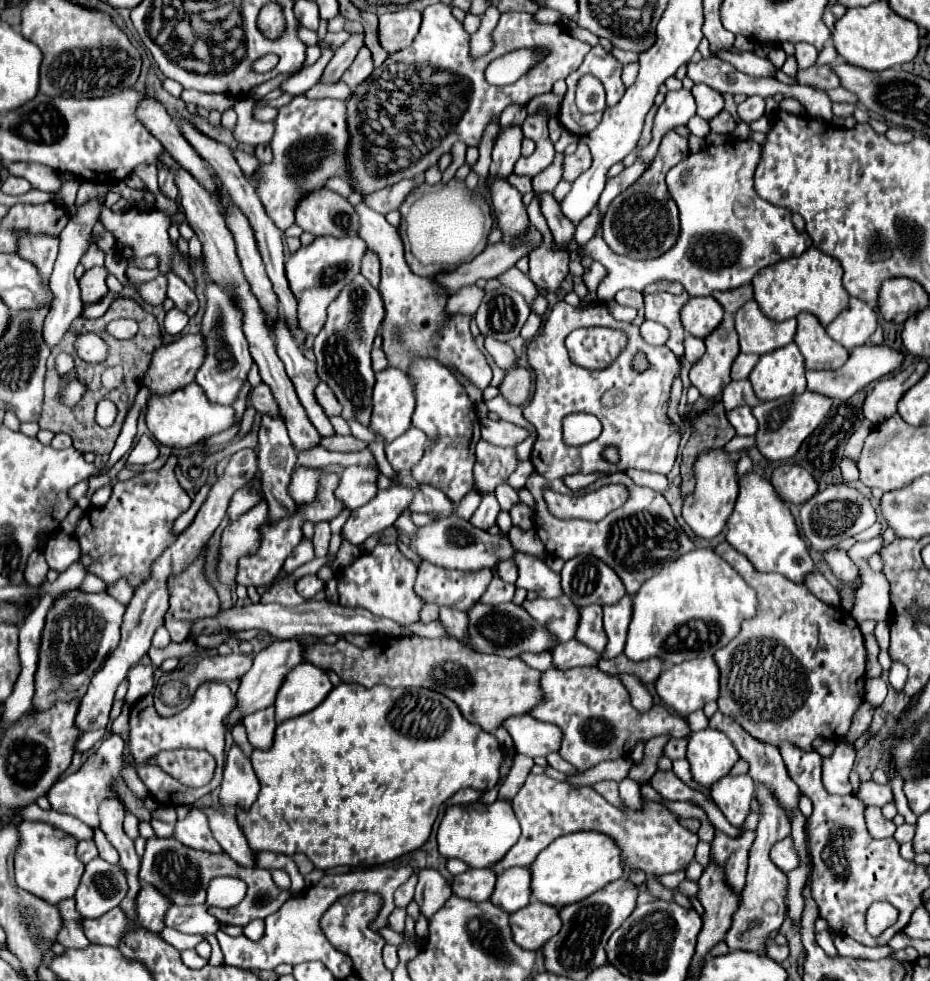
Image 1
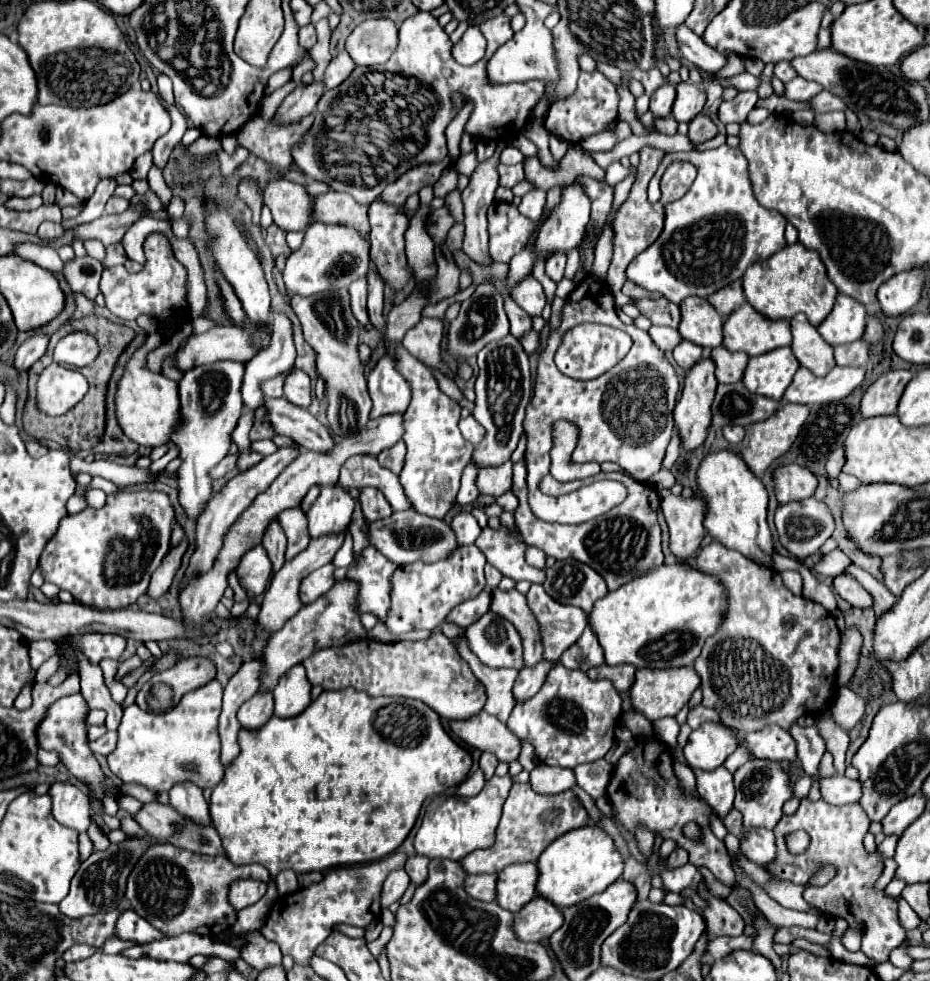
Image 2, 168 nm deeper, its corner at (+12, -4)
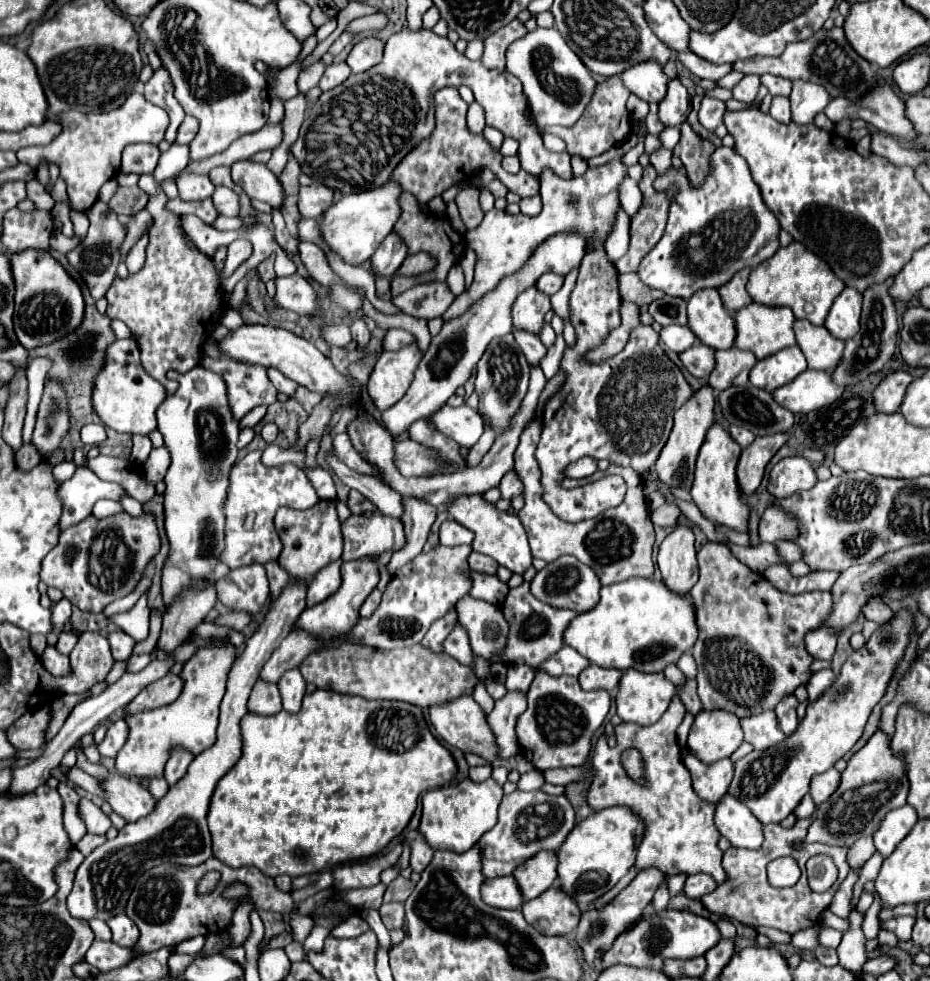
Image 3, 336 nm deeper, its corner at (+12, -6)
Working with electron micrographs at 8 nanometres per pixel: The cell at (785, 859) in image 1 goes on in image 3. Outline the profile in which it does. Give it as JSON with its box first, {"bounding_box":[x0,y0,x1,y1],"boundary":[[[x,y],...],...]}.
{"bounding_box":[715,793,763,849],"boundary":[[[729,793],[715,803],[715,827],[733,847],[755,849],[763,843],[763,825],[755,815]]]}

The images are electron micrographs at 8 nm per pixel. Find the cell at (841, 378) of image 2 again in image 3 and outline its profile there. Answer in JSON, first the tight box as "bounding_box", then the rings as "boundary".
{"bounding_box":[771,369,843,413],"boundary":[[[807,369],[797,379],[793,379],[793,383],[779,387],[771,395],[791,413],[809,413],[817,407],[833,403],[841,391],[843,387],[835,387],[835,383],[829,381],[829,373]]]}

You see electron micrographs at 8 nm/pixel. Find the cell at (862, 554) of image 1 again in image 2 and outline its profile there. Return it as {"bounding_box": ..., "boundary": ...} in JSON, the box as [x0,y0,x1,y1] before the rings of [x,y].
{"bounding_box":[815,549,851,577],"boundary":[[[835,549],[835,551],[827,553],[827,555],[823,555],[823,559],[815,565],[815,569],[817,569],[819,573],[823,573],[823,575],[833,577],[835,573],[845,571],[849,565],[851,565],[851,559],[849,559],[841,549]]]}

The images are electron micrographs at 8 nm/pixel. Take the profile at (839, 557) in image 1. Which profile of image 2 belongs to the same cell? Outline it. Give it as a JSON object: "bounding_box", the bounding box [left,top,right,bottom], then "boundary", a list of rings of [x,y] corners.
{"bounding_box":[833,573,873,609],"boundary":[[[839,573],[839,575],[833,577],[833,589],[839,593],[841,599],[845,599],[853,607],[865,609],[865,607],[871,607],[873,605],[873,599],[863,589],[863,585],[855,577],[851,577],[847,573]]]}

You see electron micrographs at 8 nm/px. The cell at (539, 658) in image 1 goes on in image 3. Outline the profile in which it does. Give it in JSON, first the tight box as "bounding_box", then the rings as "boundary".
{"bounding_box":[455,595,507,661],"boundary":[[[465,595],[457,601],[455,611],[469,633],[471,647],[477,657],[489,661],[493,651],[501,651],[501,647],[505,647],[507,623],[501,615],[501,607]]]}

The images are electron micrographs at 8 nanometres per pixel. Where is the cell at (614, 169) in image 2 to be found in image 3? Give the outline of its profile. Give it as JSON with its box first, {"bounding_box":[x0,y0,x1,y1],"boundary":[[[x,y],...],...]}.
{"bounding_box":[621,179,641,217],"boundary":[[[625,179],[625,183],[621,183],[621,207],[629,217],[633,217],[641,207],[641,191],[633,179]]]}

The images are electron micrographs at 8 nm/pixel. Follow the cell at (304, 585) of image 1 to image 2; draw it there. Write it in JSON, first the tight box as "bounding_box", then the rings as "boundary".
{"bounding_box":[299,563,335,605],"boundary":[[[329,563],[303,579],[301,591],[299,591],[303,605],[317,601],[323,593],[327,593],[333,587],[333,571],[335,571],[335,567]]]}

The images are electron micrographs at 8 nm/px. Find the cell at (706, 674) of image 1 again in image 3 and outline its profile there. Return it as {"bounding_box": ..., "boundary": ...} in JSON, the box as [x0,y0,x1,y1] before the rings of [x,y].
{"bounding_box":[615,671,675,725],"boundary":[[[625,671],[619,681],[619,691],[615,697],[617,715],[625,723],[637,725],[653,725],[661,719],[661,715],[669,707],[669,699],[675,695],[675,685],[663,673],[641,673],[641,671]]]}

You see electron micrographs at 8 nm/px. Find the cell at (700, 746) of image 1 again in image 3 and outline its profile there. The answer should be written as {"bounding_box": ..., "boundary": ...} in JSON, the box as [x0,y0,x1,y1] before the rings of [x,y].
{"bounding_box":[689,711,743,763],"boundary":[[[699,711],[695,723],[689,731],[689,749],[703,761],[713,763],[717,759],[729,757],[743,743],[743,731],[739,717],[725,711]]]}

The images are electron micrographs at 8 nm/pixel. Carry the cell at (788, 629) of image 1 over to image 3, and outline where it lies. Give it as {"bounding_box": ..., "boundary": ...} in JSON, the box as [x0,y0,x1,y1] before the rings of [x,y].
{"bounding_box":[691,543,833,717],"boundary":[[[721,543],[703,545],[697,553],[697,561],[701,575],[697,585],[691,589],[691,599],[695,605],[699,637],[693,647],[693,655],[697,663],[699,699],[703,709],[723,707],[725,711],[733,711],[739,717],[773,709],[781,695],[793,693],[797,685],[807,683],[811,677],[809,665],[813,663],[813,657],[805,651],[803,637],[807,631],[817,629],[819,621],[829,615],[829,609],[833,607],[829,591],[811,591],[803,595],[781,593],[763,575],[751,571],[739,559],[735,559],[731,551]]]}

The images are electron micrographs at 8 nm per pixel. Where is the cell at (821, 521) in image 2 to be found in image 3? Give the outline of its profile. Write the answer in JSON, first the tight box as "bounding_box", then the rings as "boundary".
{"bounding_box":[759,507,797,543],"boundary":[[[767,507],[759,521],[759,541],[765,543],[789,539],[793,531],[797,529],[793,527],[793,523],[789,523],[789,519],[785,519],[785,515],[781,515],[781,511],[777,511],[777,507]]]}

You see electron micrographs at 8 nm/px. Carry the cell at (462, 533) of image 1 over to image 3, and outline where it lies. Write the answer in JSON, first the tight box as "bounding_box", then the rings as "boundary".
{"bounding_box":[341,513,405,561],"boundary":[[[377,513],[371,517],[351,515],[341,523],[341,533],[345,543],[343,561],[353,561],[365,555],[381,555],[387,549],[397,551],[401,549],[401,543],[405,543],[403,523]]]}

